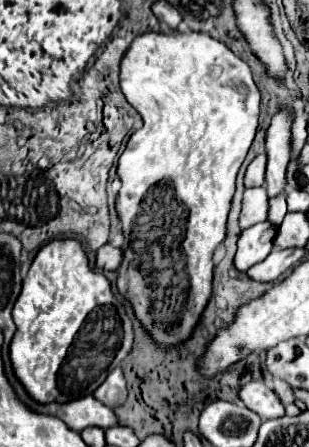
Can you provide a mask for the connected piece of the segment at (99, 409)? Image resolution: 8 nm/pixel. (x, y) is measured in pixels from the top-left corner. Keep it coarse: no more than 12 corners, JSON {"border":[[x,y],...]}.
{"border":[[93,395],[73,403],[35,405],[59,417],[69,429],[119,425],[113,409]]}

